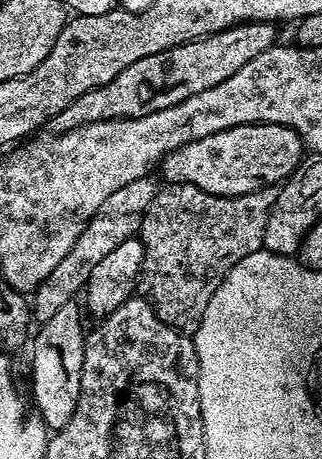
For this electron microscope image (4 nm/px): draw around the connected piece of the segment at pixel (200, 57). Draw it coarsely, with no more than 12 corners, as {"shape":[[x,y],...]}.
{"shape":[[247,21],[119,71],[52,128],[142,117],[229,79],[278,40]]}

